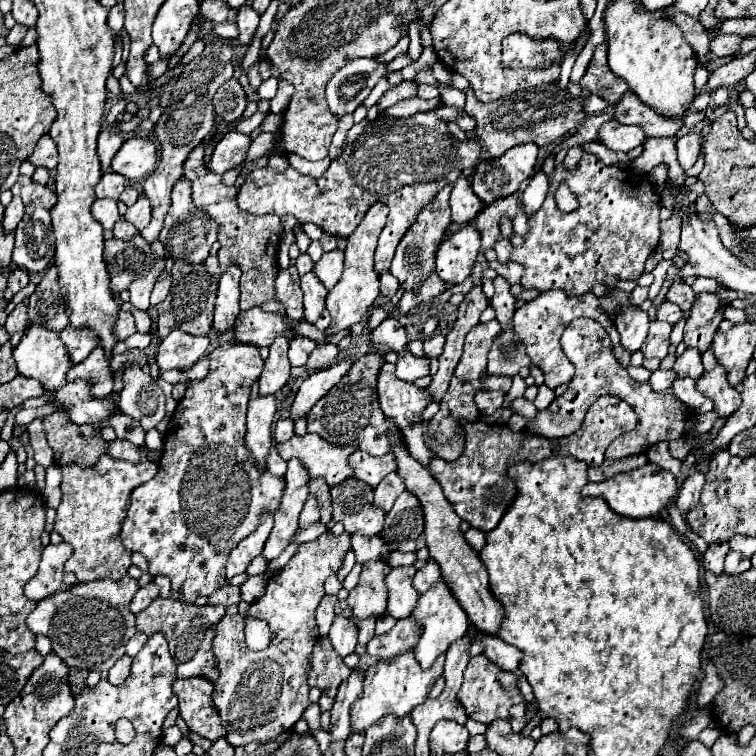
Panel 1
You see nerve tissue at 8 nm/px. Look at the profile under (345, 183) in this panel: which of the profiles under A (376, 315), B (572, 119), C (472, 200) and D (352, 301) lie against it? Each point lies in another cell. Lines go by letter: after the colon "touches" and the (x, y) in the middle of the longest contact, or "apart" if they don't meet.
A: apart
B: touches (479, 143)
C: touches (458, 178)
D: touches (379, 234)

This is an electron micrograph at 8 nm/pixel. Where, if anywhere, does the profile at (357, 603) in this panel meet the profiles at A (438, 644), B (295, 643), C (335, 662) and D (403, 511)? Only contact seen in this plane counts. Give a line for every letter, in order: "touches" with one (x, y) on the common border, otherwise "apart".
A: apart
B: apart
C: apart
D: apart

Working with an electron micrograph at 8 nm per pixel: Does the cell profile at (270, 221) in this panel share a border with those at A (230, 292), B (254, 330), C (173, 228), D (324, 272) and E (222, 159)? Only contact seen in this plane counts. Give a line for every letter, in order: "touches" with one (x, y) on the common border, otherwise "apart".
A: touches (239, 281)
B: touches (251, 307)
C: touches (190, 192)
D: apart
E: touches (212, 171)

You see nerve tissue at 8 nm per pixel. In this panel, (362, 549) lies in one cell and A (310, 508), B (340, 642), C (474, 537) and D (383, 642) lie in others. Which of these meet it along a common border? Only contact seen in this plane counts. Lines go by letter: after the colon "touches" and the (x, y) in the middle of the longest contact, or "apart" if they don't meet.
A: apart
B: apart
C: apart
D: apart

